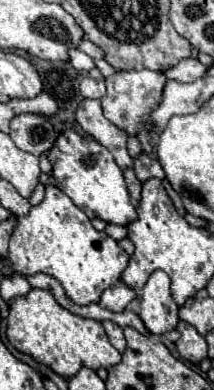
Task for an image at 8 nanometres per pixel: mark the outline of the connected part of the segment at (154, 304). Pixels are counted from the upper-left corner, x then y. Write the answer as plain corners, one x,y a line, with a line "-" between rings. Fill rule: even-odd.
157,270
149,276
145,288
141,290
139,308
139,318
155,336
161,336
177,326
179,306
171,298
169,276
163,270

